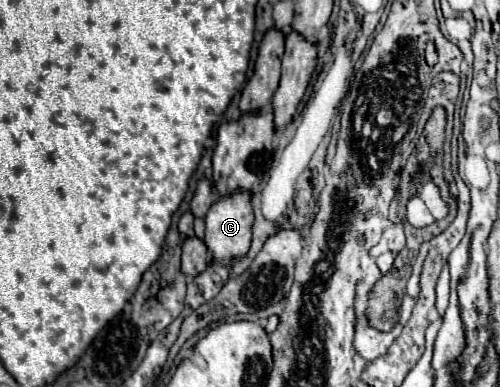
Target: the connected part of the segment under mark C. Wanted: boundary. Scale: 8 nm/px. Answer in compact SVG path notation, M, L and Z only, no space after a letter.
M237 190L227 196L217 196L213 206L209 208L205 216L205 244L213 252L215 262L231 264L233 260L241 258L251 244L251 226L253 226L253 206L251 206L251 194Z

